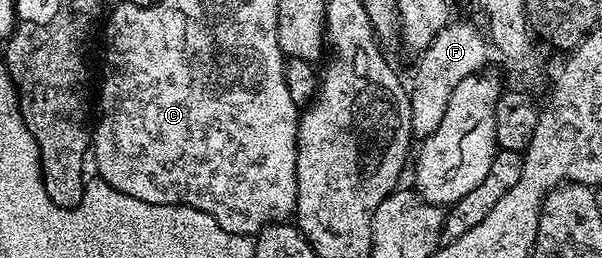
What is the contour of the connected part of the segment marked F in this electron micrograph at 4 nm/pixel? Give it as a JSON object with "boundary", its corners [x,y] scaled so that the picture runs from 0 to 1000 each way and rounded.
{"boundary":[[[744,85],[728,120],[716,171],[694,217],[696,248],[689,260],[689,295],[679,318],[679,380],[683,391],[683,500],[691,527],[716,523],[733,453],[739,442],[748,364],[759,341],[769,302],[791,287],[809,213],[811,171],[789,124],[782,89]]]}

